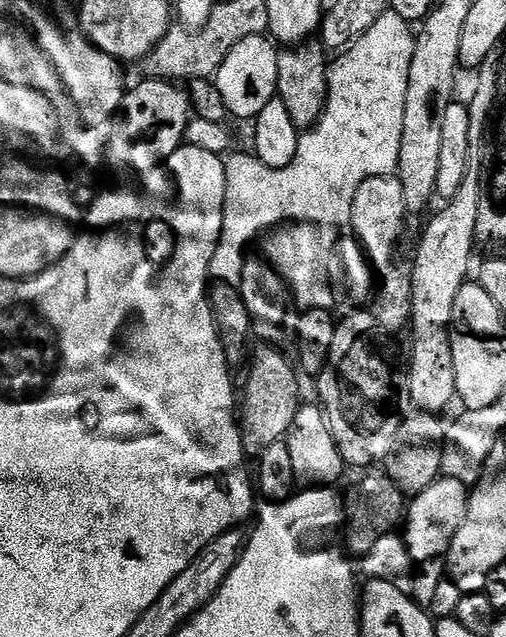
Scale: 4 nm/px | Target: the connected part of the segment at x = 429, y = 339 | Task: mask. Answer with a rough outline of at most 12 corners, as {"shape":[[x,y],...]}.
{"shape":[[485,177],[427,225],[411,279],[411,404],[456,400],[451,316]]}

